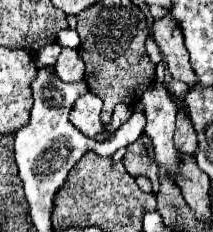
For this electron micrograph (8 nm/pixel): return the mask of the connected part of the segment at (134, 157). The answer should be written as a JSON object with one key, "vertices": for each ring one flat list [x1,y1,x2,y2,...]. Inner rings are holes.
{"vertices":[[143,134,137,142,127,146,127,154,123,158,125,170,137,178,137,176,147,176,153,182,153,192,159,188,159,178,157,178,157,164,153,160,153,146,151,140]]}

